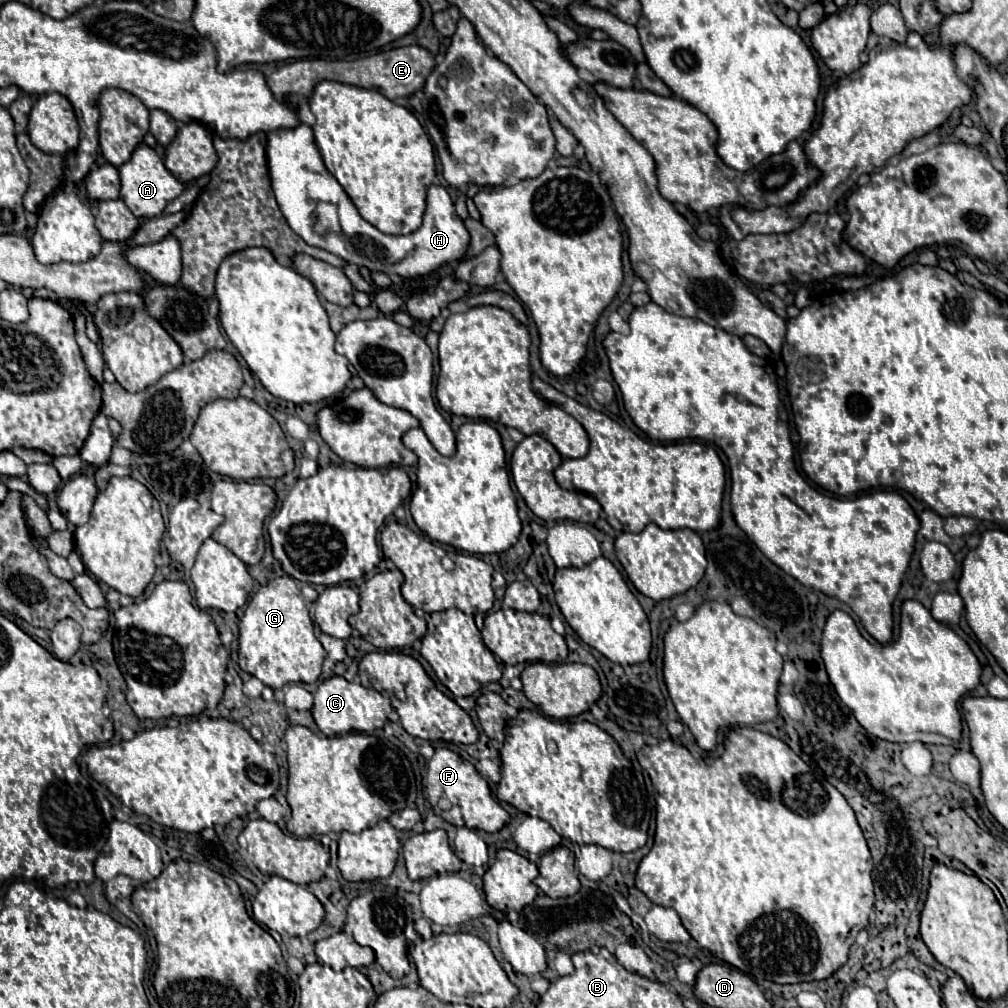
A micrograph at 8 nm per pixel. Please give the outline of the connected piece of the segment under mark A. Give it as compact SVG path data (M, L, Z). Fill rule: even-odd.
M140 145L134 155L130 157L128 163L120 167L120 179L122 179L122 201L128 205L128 209L138 217L138 219L152 219L160 217L170 201L174 201L182 191L184 183L176 181L172 173L168 173L164 161L154 153L154 149Z

